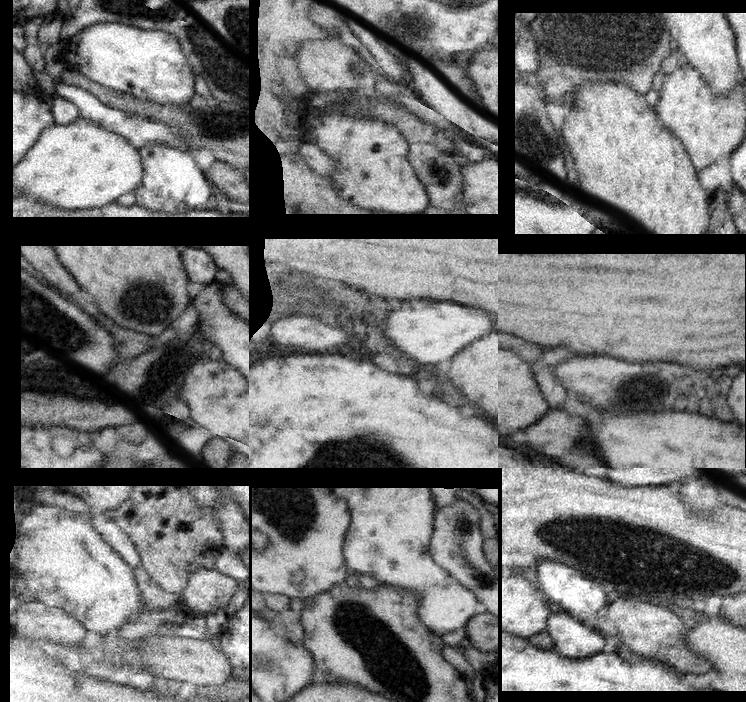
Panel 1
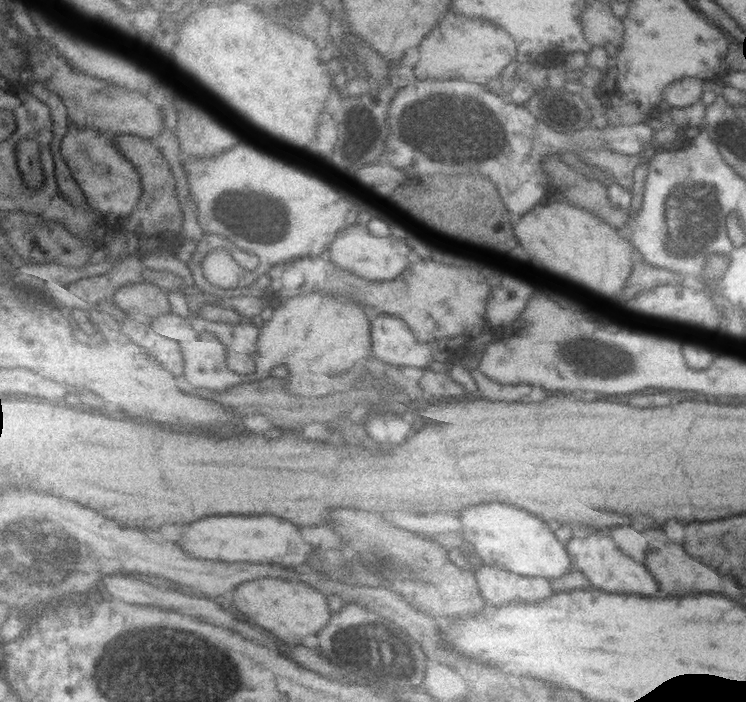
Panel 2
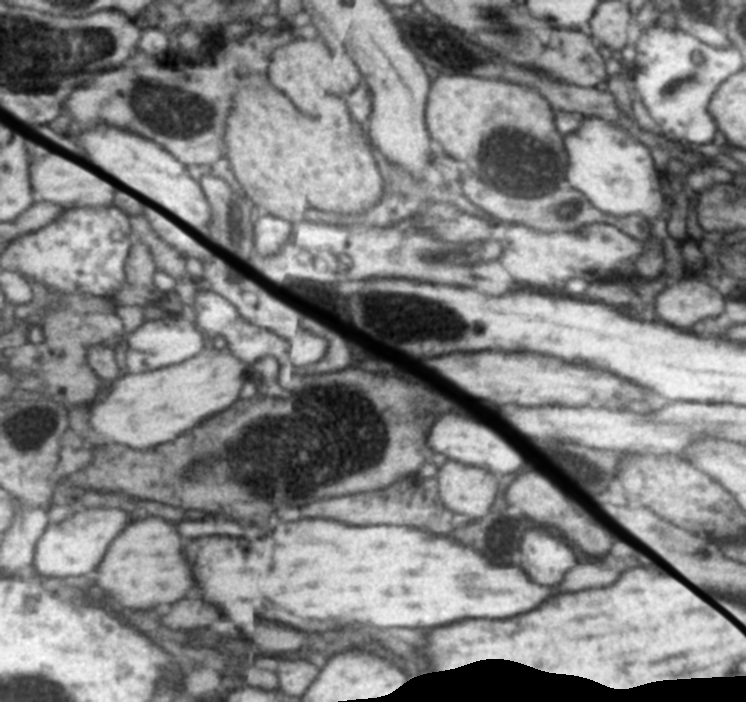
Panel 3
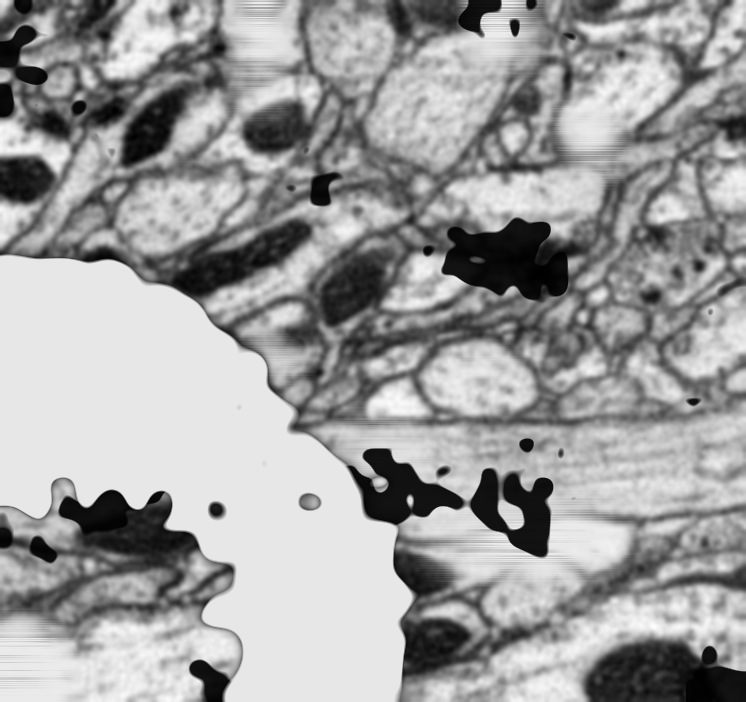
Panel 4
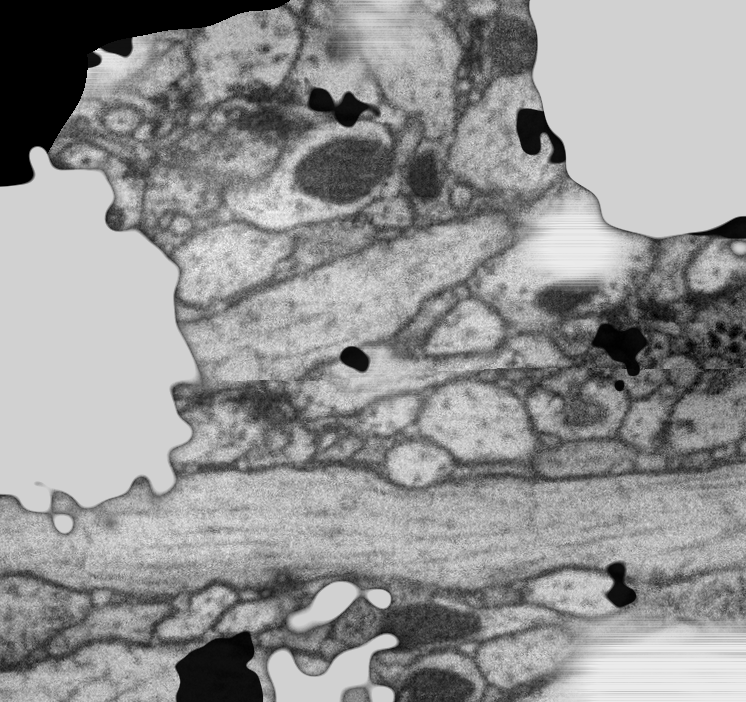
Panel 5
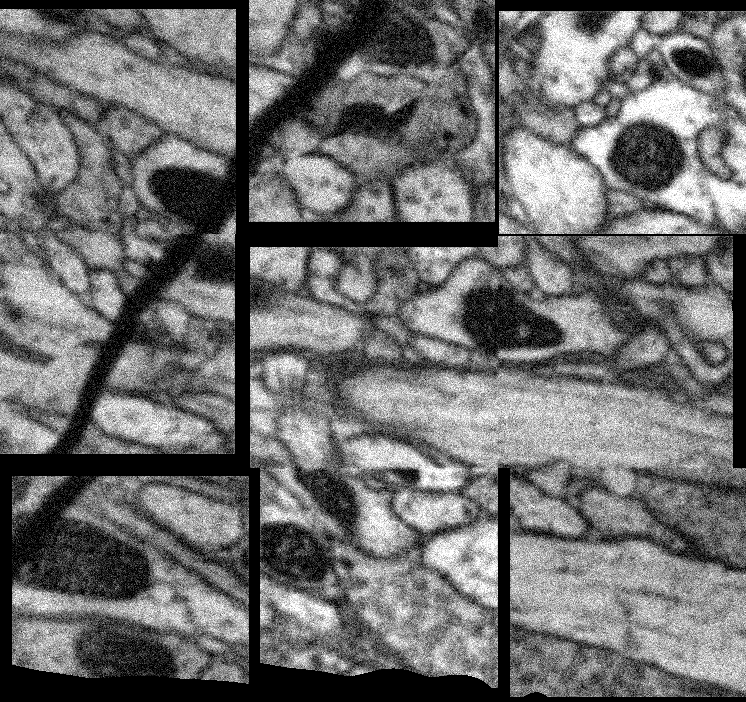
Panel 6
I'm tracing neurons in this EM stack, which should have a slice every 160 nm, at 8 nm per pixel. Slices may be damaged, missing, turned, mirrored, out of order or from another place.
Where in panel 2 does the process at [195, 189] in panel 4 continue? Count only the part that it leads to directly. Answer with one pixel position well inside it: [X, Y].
[588, 258]

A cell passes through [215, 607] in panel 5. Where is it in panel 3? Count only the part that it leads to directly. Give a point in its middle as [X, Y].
[471, 441]

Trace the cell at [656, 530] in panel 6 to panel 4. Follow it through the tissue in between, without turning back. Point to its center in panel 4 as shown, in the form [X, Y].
[142, 588]

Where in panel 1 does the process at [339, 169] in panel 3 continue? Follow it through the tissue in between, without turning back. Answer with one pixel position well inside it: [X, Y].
[641, 190]

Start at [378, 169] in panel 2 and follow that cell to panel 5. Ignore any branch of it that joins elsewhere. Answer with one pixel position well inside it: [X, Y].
[395, 213]

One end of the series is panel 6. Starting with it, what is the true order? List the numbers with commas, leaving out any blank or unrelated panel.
6, 2, 5, 4, 1, 3

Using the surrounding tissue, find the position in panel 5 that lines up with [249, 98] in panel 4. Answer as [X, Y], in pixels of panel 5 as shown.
[319, 141]

